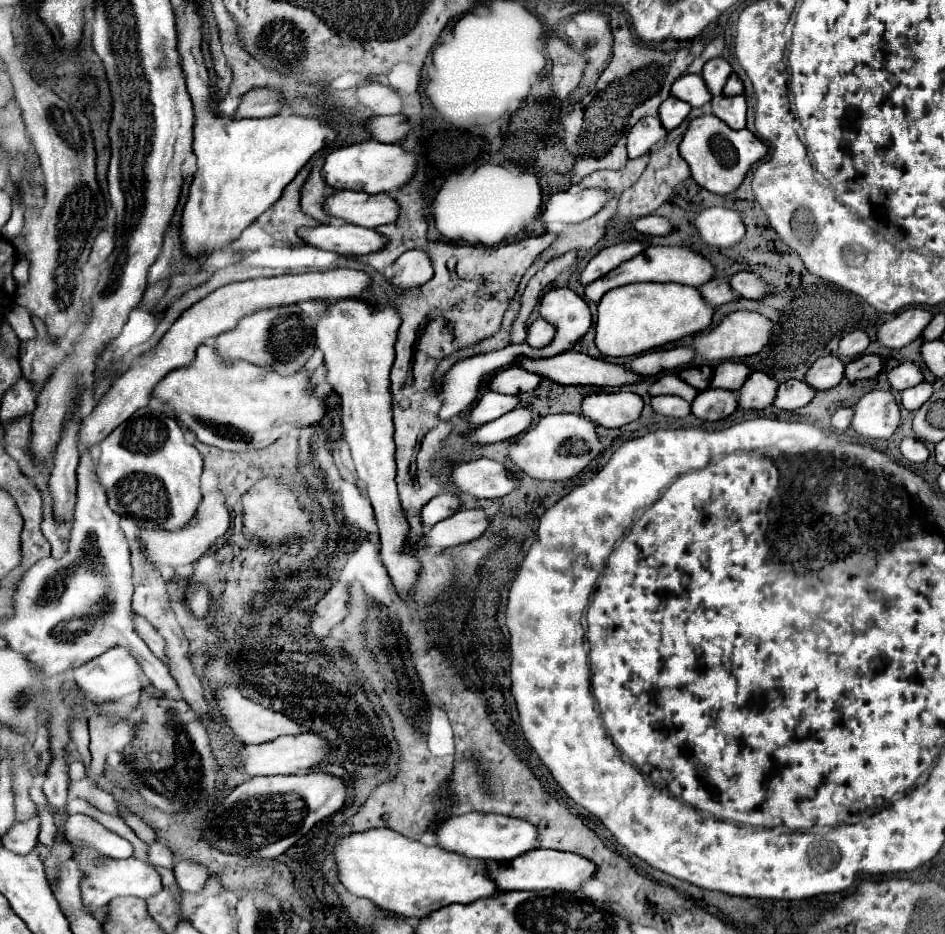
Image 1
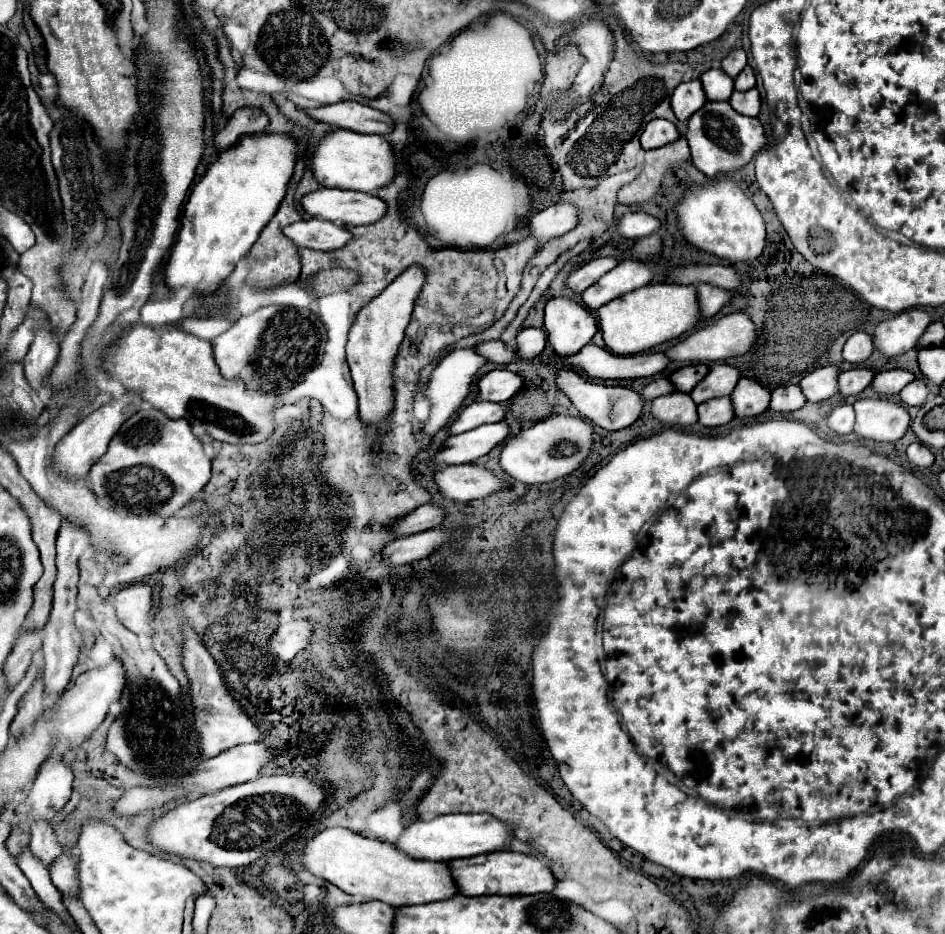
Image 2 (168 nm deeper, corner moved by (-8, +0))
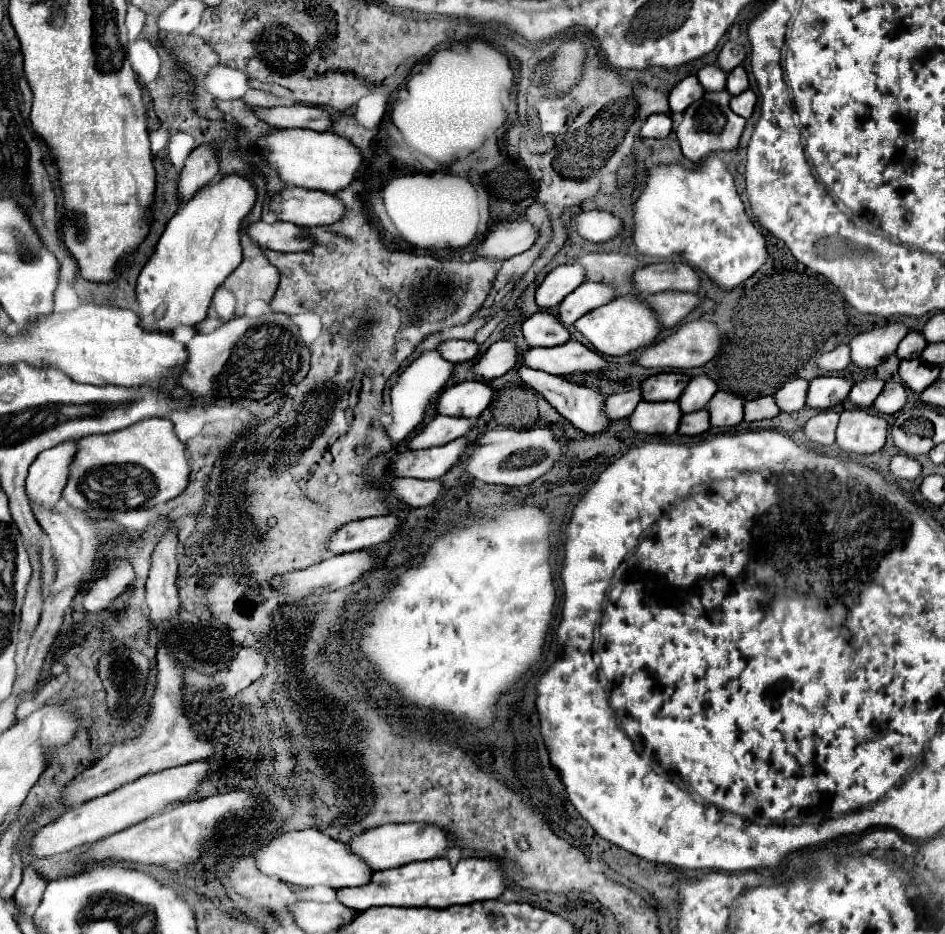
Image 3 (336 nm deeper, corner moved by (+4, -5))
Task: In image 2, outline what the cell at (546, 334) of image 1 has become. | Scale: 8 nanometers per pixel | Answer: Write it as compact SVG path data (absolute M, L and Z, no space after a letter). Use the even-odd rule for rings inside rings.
M522 329L518 339L516 339L516 353L520 355L520 359L534 359L544 351L544 345L548 341L548 335L544 329Z

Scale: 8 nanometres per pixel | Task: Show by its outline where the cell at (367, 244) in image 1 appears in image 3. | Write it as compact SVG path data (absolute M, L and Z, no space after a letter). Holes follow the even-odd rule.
M258 220L246 228L246 234L262 248L270 248L278 252L300 252L310 248L308 236L296 224L290 222L268 224Z

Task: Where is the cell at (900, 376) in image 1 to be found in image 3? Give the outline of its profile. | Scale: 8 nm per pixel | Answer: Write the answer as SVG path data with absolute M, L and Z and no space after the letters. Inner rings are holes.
M866 378L862 382L856 382L854 388L848 394L848 400L860 408L870 408L876 396L882 392L884 380L880 378Z

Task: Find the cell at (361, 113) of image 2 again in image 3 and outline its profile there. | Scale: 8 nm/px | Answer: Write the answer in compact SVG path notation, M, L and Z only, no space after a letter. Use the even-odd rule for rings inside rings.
M294 104L288 108L254 108L252 110L270 128L308 128L308 130L330 130L330 116L322 108Z

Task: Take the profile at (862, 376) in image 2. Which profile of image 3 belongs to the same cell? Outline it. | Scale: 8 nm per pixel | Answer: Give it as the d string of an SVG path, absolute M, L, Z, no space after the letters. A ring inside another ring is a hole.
M820 376L814 378L808 386L808 398L806 406L818 408L818 410L828 410L834 408L836 404L842 404L852 388L852 380L840 378L840 376Z

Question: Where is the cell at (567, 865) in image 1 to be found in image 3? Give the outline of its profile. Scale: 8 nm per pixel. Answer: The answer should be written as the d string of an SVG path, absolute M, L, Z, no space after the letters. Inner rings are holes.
M434 858L424 862L412 862L402 868L372 872L372 878L364 886L336 890L338 900L356 910L368 910L374 906L404 906L404 908L448 908L456 904L472 904L480 900L492 900L502 894L502 870L496 860L488 858L462 858L456 866L450 866L446 858Z

